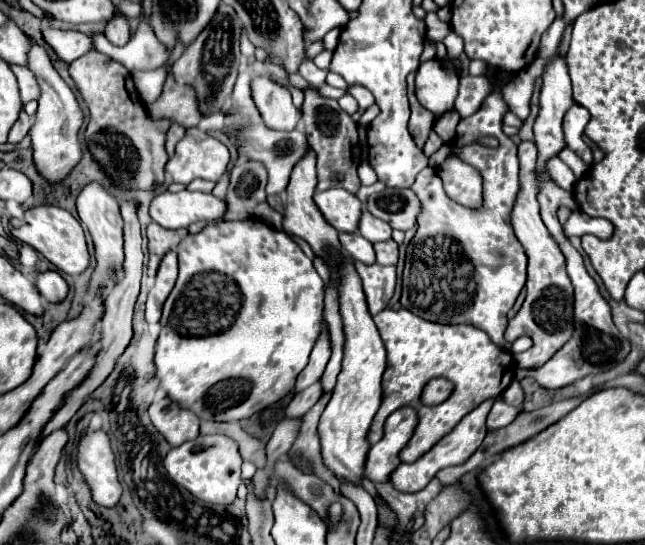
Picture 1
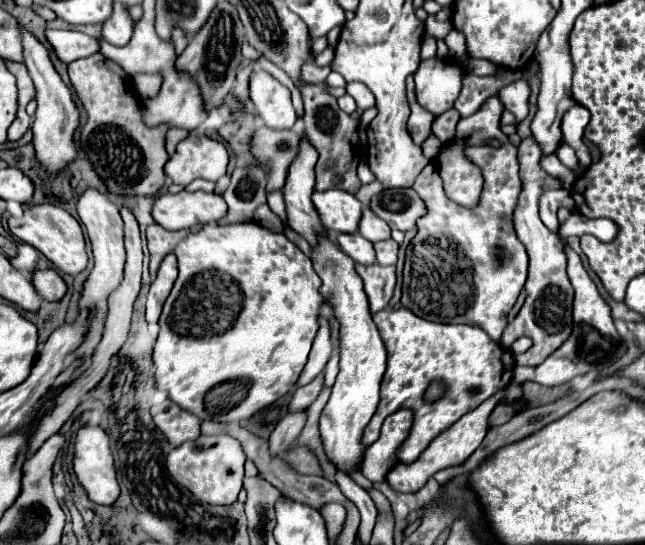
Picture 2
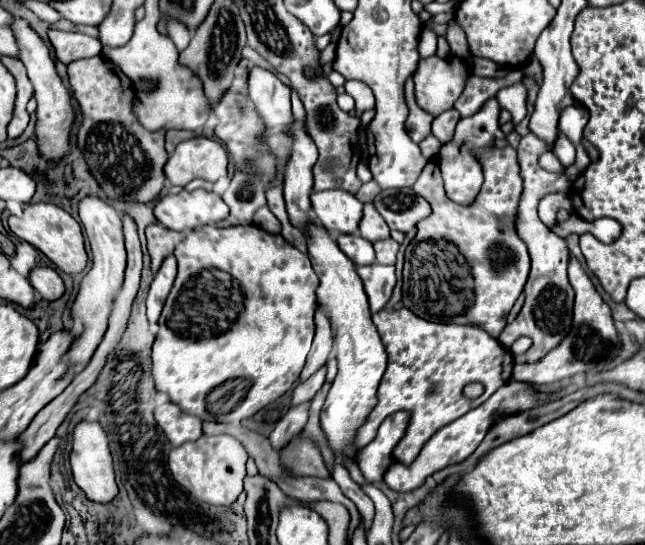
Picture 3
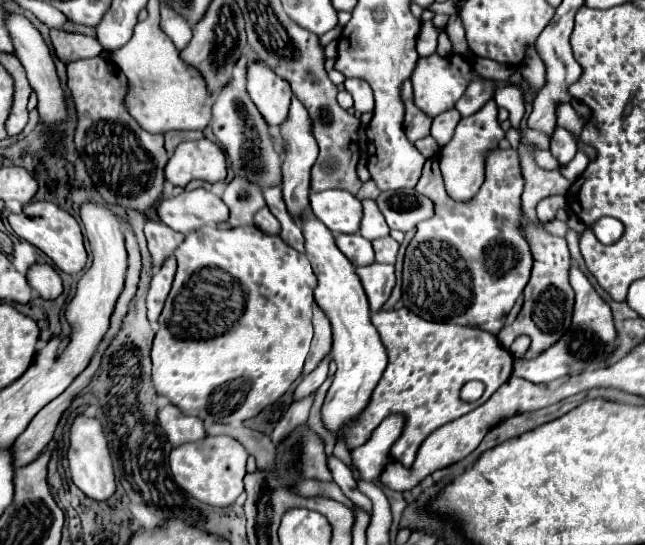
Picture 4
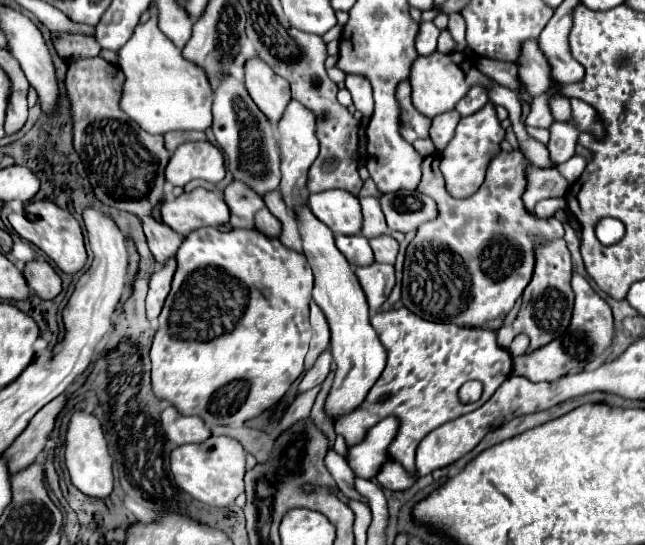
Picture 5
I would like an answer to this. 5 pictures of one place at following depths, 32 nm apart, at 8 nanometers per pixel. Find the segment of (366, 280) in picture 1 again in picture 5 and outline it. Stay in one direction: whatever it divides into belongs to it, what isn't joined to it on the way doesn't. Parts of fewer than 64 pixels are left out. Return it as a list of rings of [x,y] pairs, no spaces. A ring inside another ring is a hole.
[[[374,262],[370,266],[356,268],[356,276],[366,294],[370,312],[374,314],[384,304],[384,300],[394,288],[394,266]]]

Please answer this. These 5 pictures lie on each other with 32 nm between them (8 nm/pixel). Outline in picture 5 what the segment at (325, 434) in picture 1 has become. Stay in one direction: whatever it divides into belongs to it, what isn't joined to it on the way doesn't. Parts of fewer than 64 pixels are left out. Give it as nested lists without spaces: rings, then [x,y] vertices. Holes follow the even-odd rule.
[[[304,204],[294,210],[294,218],[298,222],[298,230],[302,236],[304,256],[314,274],[312,300],[322,308],[330,326],[330,350],[338,368],[330,396],[326,400],[326,412],[336,420],[338,416],[352,412],[364,400],[364,396],[368,394],[368,390],[386,366],[386,350],[380,344],[374,328],[370,326],[366,296],[350,264],[336,248],[332,230],[324,226]]]

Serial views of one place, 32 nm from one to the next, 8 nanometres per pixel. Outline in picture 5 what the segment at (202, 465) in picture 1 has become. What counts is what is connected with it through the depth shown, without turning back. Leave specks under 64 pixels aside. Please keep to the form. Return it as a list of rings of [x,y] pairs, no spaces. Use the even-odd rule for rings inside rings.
[[[212,436],[202,444],[178,446],[170,456],[170,468],[176,484],[208,506],[230,506],[244,492],[244,448],[228,436]]]

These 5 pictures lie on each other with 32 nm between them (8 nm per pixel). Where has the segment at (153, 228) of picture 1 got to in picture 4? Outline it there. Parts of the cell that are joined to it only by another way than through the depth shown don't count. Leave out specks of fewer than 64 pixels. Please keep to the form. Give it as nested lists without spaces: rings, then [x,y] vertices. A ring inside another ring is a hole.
[[[152,220],[146,222],[144,232],[146,232],[148,250],[154,258],[154,268],[160,268],[164,264],[164,260],[170,258],[174,254],[174,250],[178,248],[178,244],[184,240],[184,234],[172,232],[172,228],[168,228],[160,222],[152,222]]]

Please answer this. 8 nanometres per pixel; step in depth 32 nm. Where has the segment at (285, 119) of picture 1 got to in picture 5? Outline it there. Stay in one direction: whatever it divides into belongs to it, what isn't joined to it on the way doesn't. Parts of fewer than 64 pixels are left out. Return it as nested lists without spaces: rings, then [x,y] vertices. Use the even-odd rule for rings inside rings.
[[[250,56],[244,64],[244,82],[258,104],[258,108],[268,116],[268,120],[278,122],[286,104],[290,102],[290,84],[276,76],[260,56]]]

